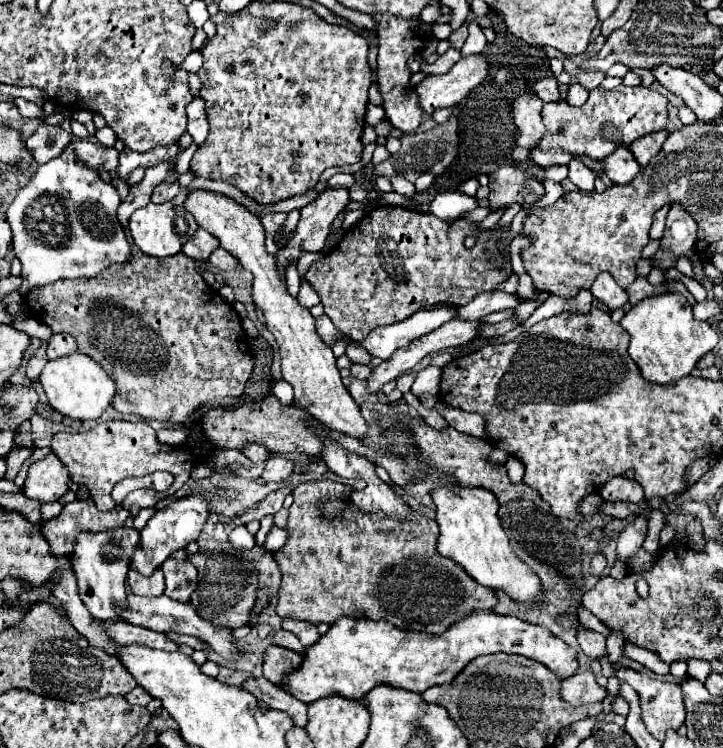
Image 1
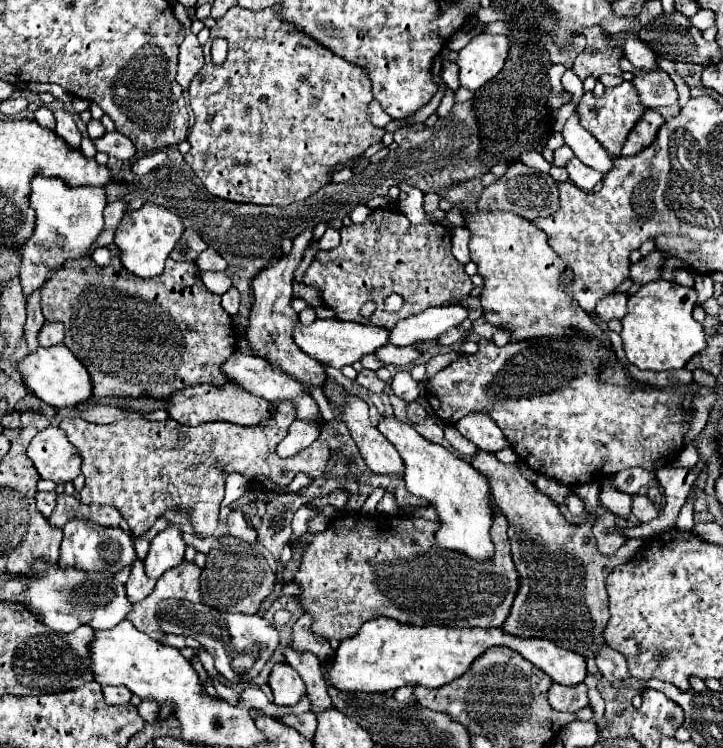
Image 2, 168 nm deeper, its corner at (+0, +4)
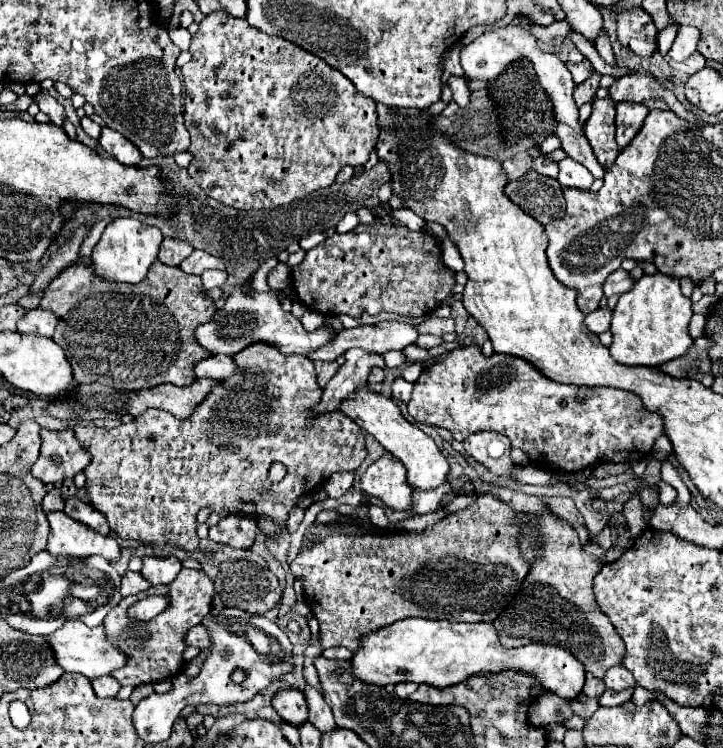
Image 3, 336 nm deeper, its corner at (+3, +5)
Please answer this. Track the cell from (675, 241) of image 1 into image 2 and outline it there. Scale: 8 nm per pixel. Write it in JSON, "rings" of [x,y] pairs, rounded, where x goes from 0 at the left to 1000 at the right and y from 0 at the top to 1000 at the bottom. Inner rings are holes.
{"rings":[[[905,336],[905,338],[899,338],[896,344],[891,344],[888,349],[871,354],[871,368],[869,368],[869,373],[874,373],[877,378],[885,378],[885,381],[913,373],[913,360],[916,360],[916,352],[918,352],[918,349],[921,349],[921,346],[916,344],[916,338],[913,338],[913,336]]]}

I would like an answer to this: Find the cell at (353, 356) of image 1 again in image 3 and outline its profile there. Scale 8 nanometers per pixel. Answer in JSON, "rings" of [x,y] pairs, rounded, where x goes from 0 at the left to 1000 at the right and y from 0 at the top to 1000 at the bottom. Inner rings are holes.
{"rings":[[[566,460],[566,463],[560,463],[555,471],[557,471],[557,476],[560,476],[563,484],[580,484],[580,487],[588,487],[588,489],[596,484],[593,471],[591,471],[588,465],[577,463],[577,460]]]}

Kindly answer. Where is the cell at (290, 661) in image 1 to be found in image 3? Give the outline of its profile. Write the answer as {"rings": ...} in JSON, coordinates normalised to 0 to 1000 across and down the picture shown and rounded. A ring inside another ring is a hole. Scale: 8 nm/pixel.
{"rings":[[[389,920],[378,928],[375,944],[389,957],[389,963],[400,968],[416,968],[425,963],[425,939],[422,928],[411,920]]]}

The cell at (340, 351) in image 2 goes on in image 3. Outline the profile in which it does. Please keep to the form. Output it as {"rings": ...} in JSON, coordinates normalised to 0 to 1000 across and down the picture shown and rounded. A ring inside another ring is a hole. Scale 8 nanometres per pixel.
{"rings":[[[325,385],[314,396],[314,404],[308,406],[308,412],[300,414],[300,422],[295,425],[295,430],[272,439],[272,455],[281,465],[289,465],[292,473],[314,473],[314,476],[328,473],[331,468],[336,468],[339,463],[344,463],[350,457],[372,457],[394,473],[405,471],[405,473],[425,476],[425,473],[441,468],[444,463],[461,460],[466,447],[469,444],[461,436],[455,436],[452,430],[444,439],[425,444],[419,439],[419,433],[402,417],[394,417],[389,412],[383,396],[367,393],[367,390],[344,393],[331,385]]]}

